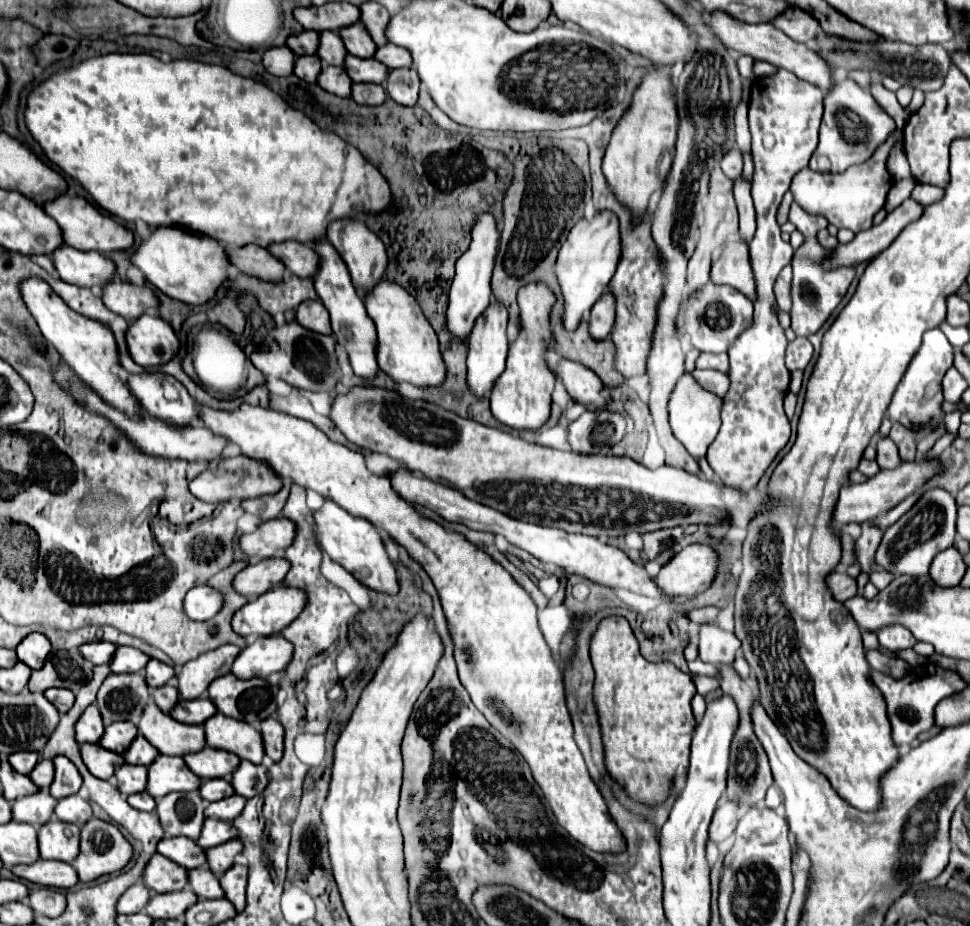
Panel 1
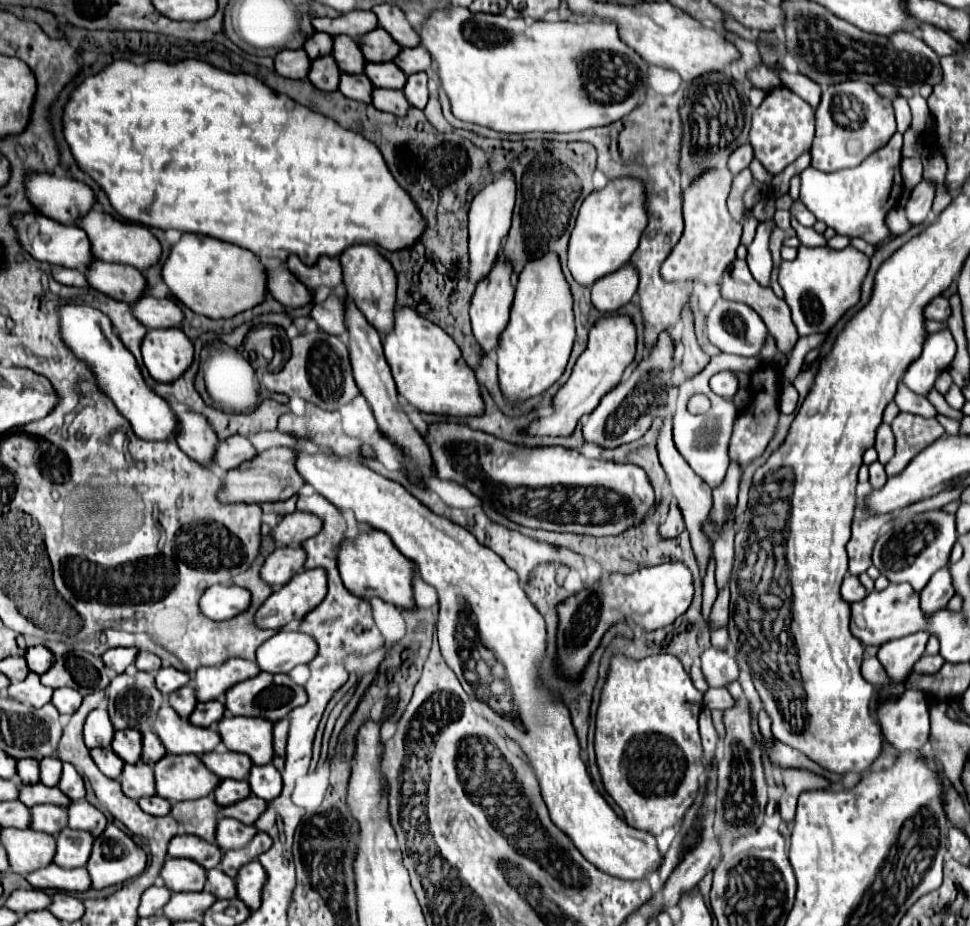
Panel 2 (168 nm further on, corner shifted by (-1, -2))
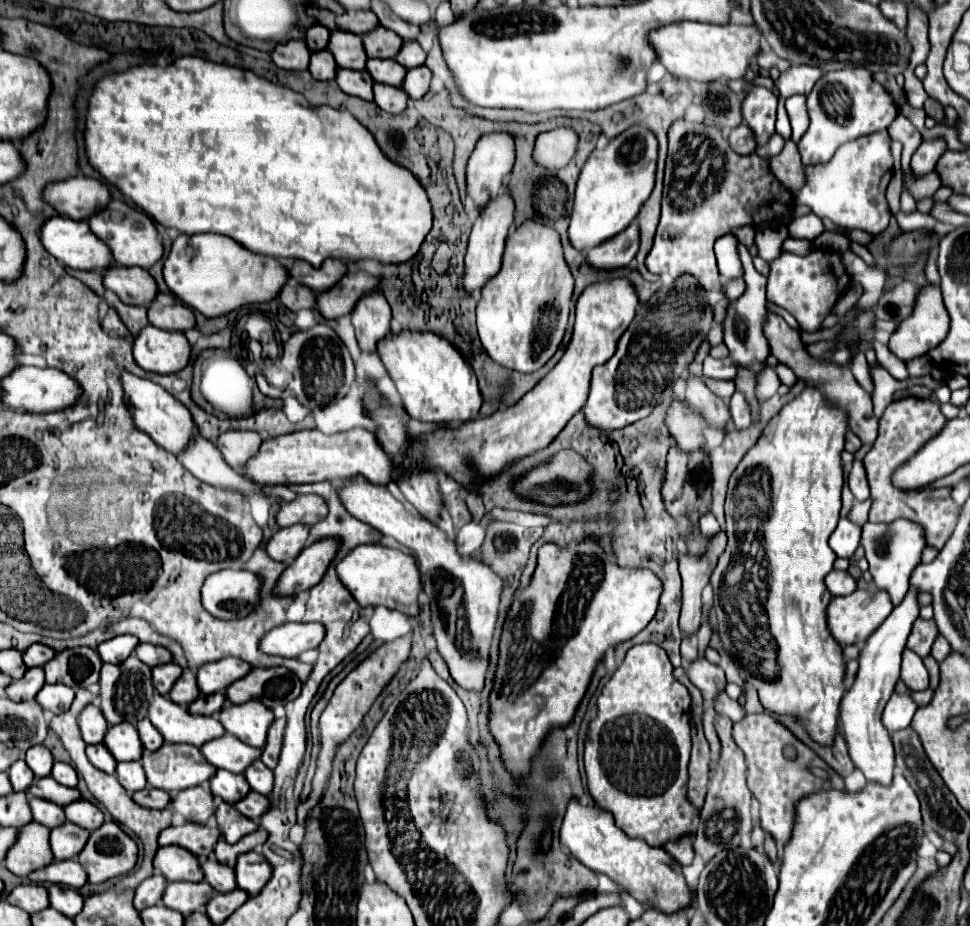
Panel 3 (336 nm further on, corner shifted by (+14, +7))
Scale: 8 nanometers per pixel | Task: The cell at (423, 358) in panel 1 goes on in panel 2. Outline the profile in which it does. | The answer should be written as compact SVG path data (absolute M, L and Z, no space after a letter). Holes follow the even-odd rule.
M409 306L395 308L395 328L389 334L383 334L383 348L385 348L385 358L393 372L393 380L397 384L397 392L411 406L415 406L423 412L449 414L449 416L483 414L483 400L479 396L479 384L475 382L475 374L471 374L471 370L467 370L467 364L459 362L461 360L459 346L455 346L453 338L447 336L439 326L435 326L427 318L419 316L413 308L409 308Z

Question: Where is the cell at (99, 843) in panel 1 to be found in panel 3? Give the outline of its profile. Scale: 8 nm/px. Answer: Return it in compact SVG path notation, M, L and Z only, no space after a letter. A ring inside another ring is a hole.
M106 821L90 835L78 861L88 873L88 883L102 883L134 869L138 845L118 827L118 823Z

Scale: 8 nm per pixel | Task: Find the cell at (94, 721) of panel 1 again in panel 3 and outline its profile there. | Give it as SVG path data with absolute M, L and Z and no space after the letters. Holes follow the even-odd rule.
M88 705L78 719L78 727L82 731L82 739L86 743L102 743L104 735L108 731L108 721L104 719L100 707Z

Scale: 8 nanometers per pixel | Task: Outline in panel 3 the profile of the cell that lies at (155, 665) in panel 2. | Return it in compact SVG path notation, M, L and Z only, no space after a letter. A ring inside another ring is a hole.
M140 643L136 647L136 655L140 661L144 661L146 665L150 667L156 667L156 665L162 665L162 663L172 663L172 653L168 653L168 649L164 647L156 647L156 645L150 645L150 643Z

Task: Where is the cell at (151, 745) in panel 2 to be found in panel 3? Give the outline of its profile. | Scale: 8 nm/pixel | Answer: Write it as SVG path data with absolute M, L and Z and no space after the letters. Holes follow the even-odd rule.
M148 719L140 721L140 723L136 725L136 729L138 729L140 739L142 739L142 743L144 743L144 747L146 747L148 751L156 751L156 749L162 747L164 739L162 739L160 731L158 731L158 729L148 721Z

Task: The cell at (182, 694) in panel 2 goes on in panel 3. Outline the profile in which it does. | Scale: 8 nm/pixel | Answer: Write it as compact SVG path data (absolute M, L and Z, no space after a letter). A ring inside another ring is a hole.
M184 669L184 673L180 675L180 679L176 681L176 685L170 691L170 699L180 703L180 705L188 705L192 703L196 697L200 695L200 689L196 685L196 673L190 669Z

